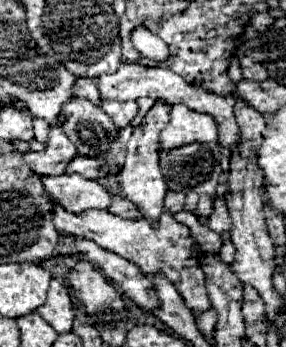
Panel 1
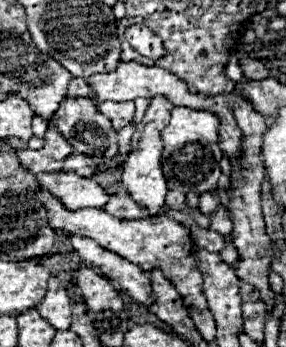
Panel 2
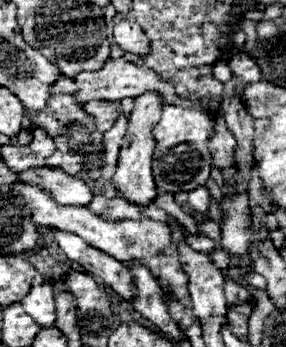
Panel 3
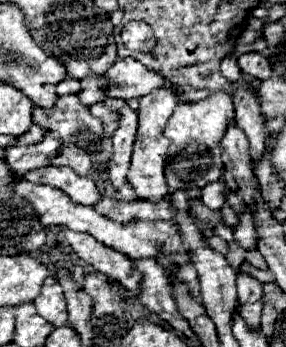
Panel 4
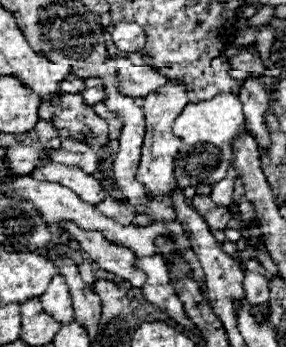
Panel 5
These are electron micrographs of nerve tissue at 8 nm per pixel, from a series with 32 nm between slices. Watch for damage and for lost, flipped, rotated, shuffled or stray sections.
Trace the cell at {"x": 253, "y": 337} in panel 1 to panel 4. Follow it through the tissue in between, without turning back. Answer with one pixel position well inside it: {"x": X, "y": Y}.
{"x": 252, "y": 312}

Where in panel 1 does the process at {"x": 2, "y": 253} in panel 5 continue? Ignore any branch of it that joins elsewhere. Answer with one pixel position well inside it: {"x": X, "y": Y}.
{"x": 15, "y": 290}

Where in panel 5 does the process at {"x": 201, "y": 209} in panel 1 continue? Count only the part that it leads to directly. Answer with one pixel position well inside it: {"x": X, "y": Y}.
{"x": 222, "y": 192}

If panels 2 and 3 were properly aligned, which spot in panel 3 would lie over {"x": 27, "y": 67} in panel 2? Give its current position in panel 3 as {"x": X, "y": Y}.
{"x": 17, "y": 65}

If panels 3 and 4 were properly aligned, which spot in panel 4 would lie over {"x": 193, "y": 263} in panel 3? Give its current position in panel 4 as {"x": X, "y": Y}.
{"x": 206, "y": 262}

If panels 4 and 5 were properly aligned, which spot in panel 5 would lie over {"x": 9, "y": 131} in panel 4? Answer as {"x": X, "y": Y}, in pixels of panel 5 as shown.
{"x": 17, "y": 131}

